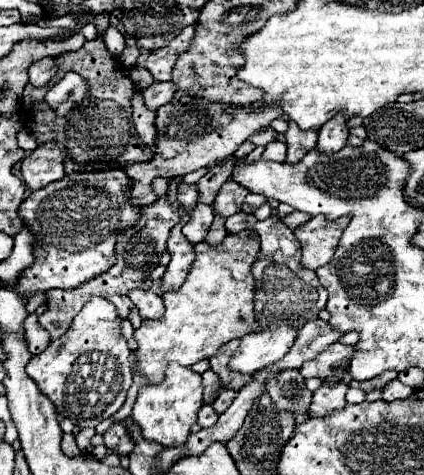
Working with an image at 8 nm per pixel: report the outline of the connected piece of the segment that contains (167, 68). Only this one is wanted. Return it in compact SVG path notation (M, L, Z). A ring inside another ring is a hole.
M153 50L149 58L145 60L145 68L153 74L157 82L171 80L171 70L175 64L177 52L163 52L163 50Z

